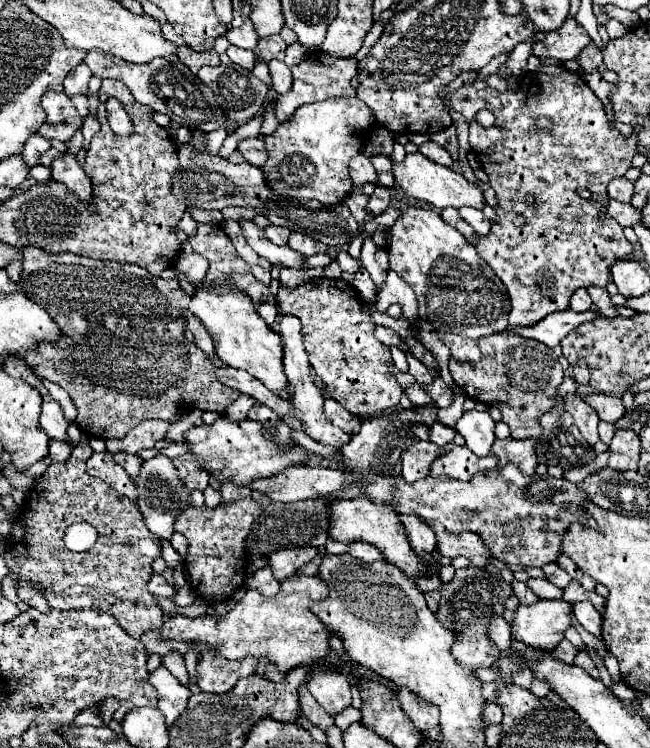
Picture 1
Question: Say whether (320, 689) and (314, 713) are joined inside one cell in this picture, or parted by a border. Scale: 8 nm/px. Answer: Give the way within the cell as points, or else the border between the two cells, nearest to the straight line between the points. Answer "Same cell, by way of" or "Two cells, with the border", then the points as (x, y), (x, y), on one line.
Two cells, with the border (306, 684), (307, 689), (310, 691), (310, 694), (317, 700), (317, 703), (319, 703), (319, 705), (323, 707), (323, 709), (329, 715), (334, 716)

